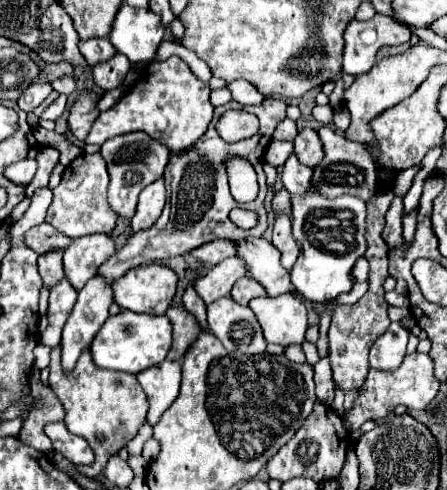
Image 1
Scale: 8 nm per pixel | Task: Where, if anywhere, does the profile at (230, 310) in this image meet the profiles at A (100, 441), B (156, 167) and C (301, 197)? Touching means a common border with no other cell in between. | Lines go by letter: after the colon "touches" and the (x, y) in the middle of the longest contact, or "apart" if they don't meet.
A: apart
B: apart
C: apart

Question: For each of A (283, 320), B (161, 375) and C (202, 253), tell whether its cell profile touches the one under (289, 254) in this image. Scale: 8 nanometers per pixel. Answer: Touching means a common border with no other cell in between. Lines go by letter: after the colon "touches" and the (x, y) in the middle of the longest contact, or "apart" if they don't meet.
A: apart
B: apart
C: apart

